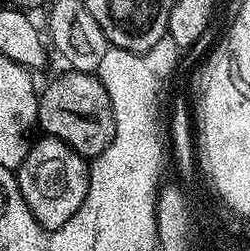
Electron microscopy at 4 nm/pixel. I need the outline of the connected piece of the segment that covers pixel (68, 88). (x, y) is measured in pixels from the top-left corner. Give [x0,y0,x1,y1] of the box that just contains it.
[36,69,114,161]

